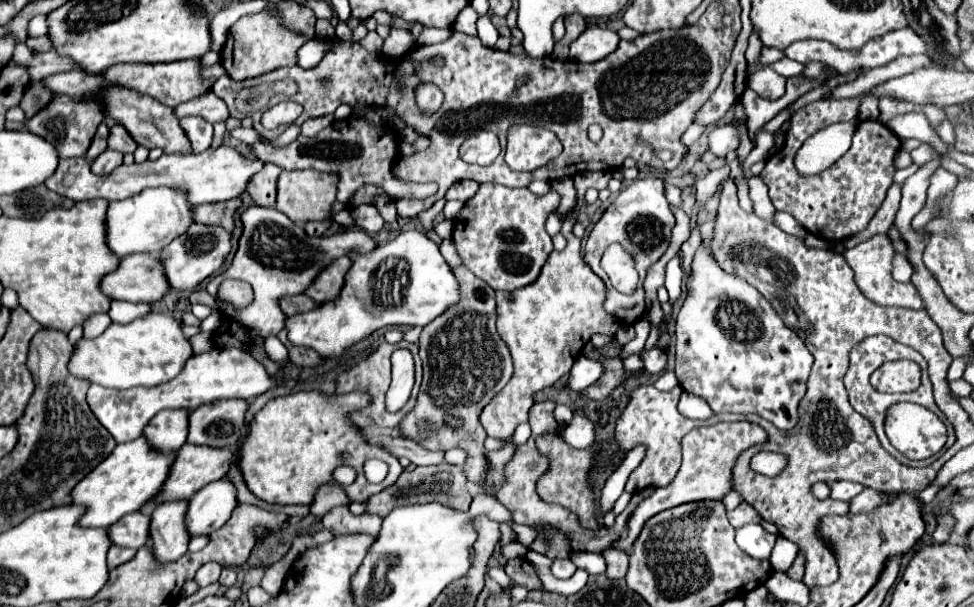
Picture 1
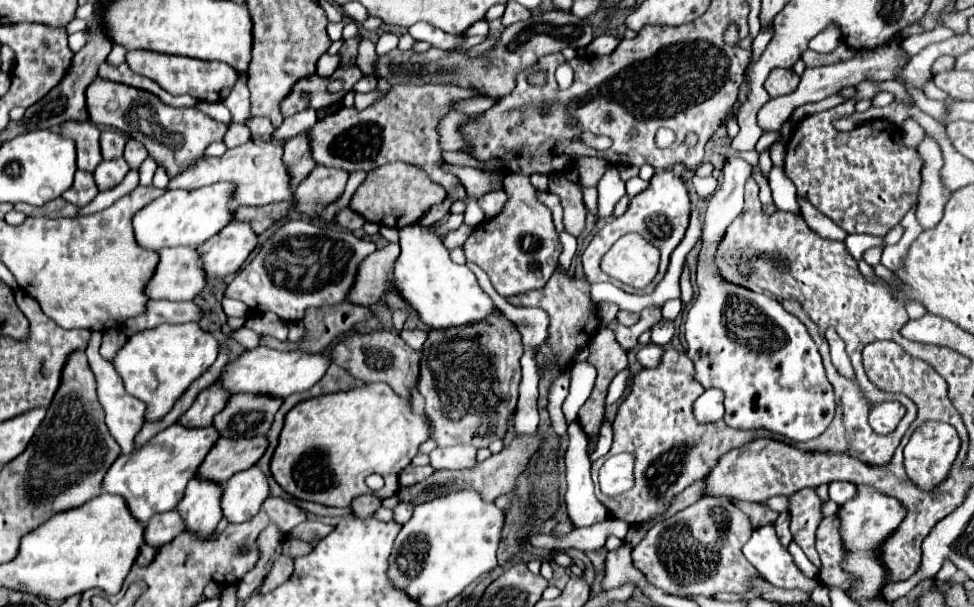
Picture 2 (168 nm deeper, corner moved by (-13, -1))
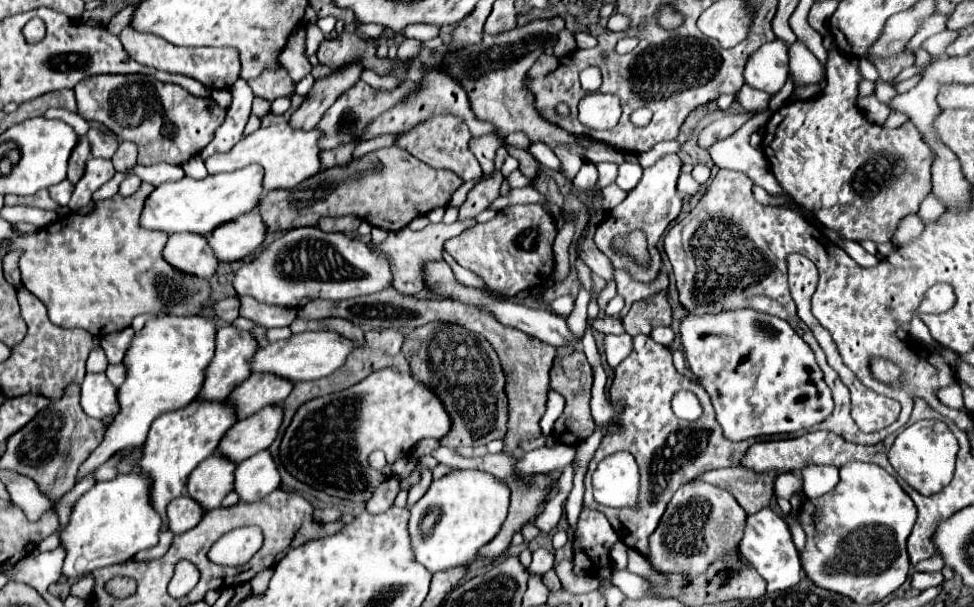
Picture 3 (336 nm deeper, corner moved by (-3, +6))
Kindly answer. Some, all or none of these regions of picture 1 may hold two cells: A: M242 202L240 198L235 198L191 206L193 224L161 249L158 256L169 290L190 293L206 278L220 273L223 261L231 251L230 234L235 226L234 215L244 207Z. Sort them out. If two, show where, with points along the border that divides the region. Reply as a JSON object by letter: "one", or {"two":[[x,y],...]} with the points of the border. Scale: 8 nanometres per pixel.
{"A":{"two":[[193,222],[220,226],[230,232]]}}

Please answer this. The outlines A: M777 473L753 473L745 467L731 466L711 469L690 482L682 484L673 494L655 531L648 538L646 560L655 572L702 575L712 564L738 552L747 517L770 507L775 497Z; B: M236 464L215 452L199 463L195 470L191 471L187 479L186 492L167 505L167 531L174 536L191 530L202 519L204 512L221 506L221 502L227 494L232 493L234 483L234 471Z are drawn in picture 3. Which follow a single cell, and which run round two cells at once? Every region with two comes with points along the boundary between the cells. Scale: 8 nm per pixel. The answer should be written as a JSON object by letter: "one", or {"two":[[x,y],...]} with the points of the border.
{"A":{"two":[[689,483],[702,480],[724,488],[745,510],[747,516]]},"B":{"two":[[184,493],[190,496],[202,508],[203,512]]}}

